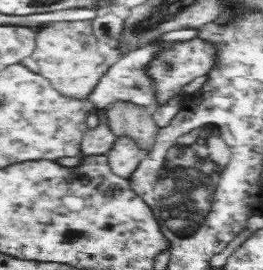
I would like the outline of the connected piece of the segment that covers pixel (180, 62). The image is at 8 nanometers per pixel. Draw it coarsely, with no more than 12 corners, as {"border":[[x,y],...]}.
{"border":[[194,38],[160,52],[147,73],[153,108],[212,69],[214,48]]}

